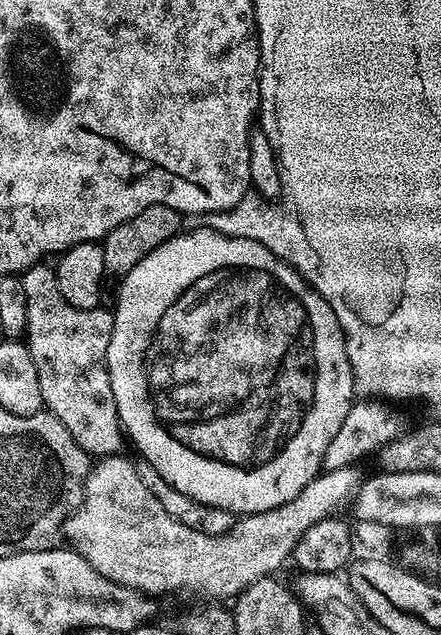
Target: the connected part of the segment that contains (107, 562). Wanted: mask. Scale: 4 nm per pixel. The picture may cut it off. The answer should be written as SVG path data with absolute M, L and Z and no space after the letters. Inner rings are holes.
M104 457L91 468L82 486L82 502L66 518L64 537L115 586L138 589L155 599L162 599L165 593L199 593L215 597L218 603L237 598L256 579L277 574L277 569L291 560L300 535L325 517L335 516L338 508L358 492L360 484L357 468L325 471L287 505L243 516L226 533L204 535L176 523L144 487L135 464L124 458Z

